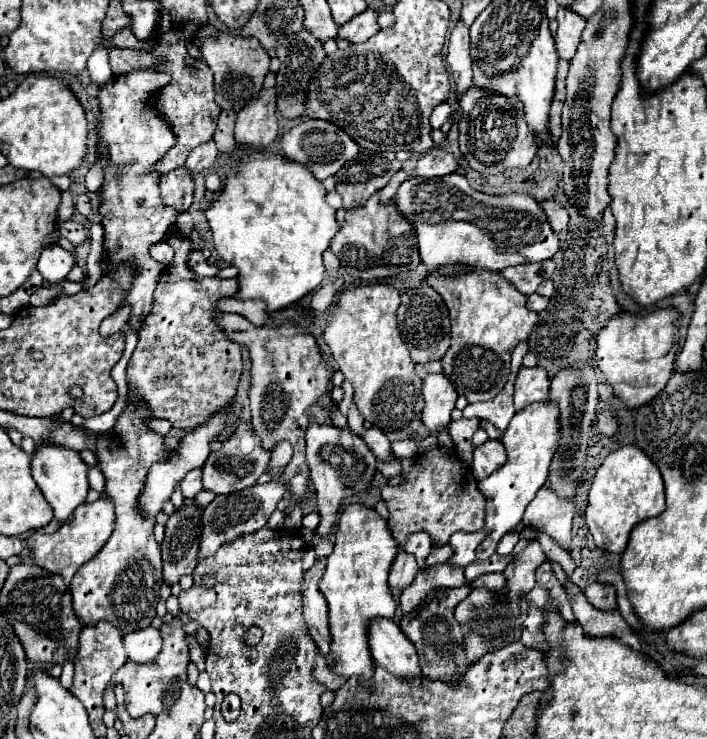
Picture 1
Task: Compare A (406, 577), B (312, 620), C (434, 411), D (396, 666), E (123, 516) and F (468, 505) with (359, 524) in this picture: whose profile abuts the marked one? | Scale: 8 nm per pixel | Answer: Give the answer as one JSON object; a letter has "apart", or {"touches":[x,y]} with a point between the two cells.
{"A":{"touches":[390,569]},"B":{"touches":[326,606]},"C":"apart","D":{"touches":[368,636]},"E":"apart","F":{"touches":[392,535]}}

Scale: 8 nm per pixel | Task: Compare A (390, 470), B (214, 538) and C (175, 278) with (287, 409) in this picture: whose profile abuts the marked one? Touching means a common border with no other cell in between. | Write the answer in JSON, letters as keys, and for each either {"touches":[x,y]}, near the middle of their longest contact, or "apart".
{"A":"apart","B":{"touches":[284,486]},"C":{"touches":[221,330]}}

